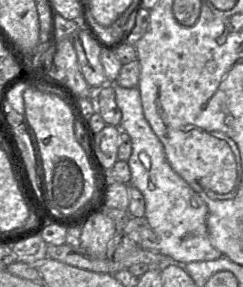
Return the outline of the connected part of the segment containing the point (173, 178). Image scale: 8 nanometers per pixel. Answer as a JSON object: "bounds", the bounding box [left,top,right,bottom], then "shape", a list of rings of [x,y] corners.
{"bounds":[114,85,222,263],"shape":[[[114,85],[114,90],[116,103],[122,113],[119,128],[127,132],[132,141],[132,153],[127,161],[131,172],[130,184],[144,196],[144,217],[158,237],[158,251],[177,263],[220,258],[222,253],[209,238],[208,207],[200,195],[173,170],[168,162],[162,142],[144,116],[138,87],[124,88]]]}

